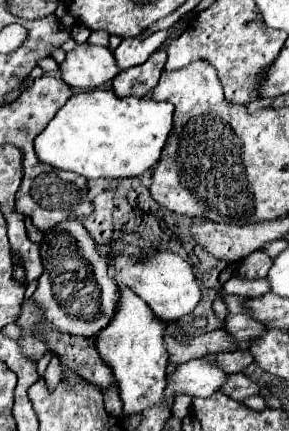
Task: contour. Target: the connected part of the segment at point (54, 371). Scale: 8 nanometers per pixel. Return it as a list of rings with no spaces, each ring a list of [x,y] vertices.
[[[52,357],[50,365],[48,365],[46,375],[44,375],[44,381],[46,381],[46,387],[48,389],[58,387],[58,383],[60,383],[60,369],[58,369],[58,359],[56,357]]]

